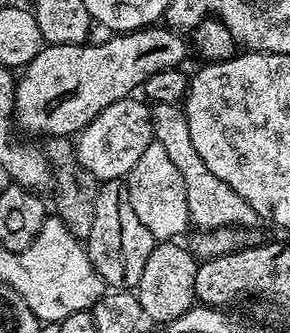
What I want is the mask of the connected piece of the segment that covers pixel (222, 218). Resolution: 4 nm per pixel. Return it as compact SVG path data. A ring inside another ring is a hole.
M157 103L150 110L151 124L155 130L154 142L165 148L166 155L173 160L173 165L177 165L177 171L185 181L185 197L189 201L191 223L199 229L214 229L236 225L235 223L251 227L257 223L255 210L237 192L229 189L229 185L225 185L221 177L209 173L209 165L205 165L205 161L201 161L201 153L193 149L186 110L173 103Z

